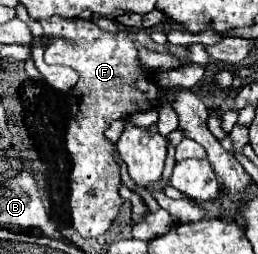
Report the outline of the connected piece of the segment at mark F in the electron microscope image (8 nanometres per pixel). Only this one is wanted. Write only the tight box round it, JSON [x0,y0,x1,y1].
[40,16,188,238]

